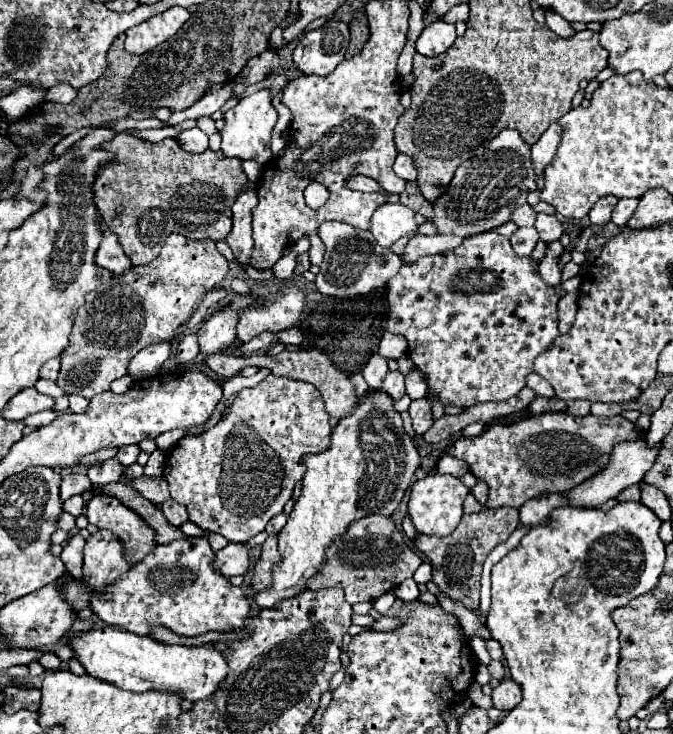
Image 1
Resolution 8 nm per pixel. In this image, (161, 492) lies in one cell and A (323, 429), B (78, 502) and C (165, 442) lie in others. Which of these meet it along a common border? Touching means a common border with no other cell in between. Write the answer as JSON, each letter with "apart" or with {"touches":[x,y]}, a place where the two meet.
{"A":{"touches":[168,485]},"B":"apart","C":"apart"}

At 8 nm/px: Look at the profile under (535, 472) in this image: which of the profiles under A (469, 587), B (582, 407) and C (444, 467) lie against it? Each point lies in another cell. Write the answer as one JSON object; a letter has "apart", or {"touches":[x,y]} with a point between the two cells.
{"A":{"touches":[503,507]},"B":{"touches":[576,415]},"C":{"touches":[460,459]}}

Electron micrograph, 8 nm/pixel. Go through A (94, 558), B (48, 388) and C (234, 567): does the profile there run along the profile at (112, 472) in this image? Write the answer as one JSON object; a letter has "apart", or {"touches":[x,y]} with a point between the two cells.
{"A":"apart","B":"apart","C":"apart"}

